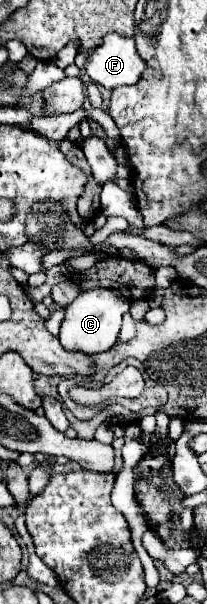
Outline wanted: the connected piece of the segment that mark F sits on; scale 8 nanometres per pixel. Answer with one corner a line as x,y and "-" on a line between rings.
119,32
105,34
101,46
89,52
85,62
89,78
107,90
137,84
143,70
145,60
137,56
135,40
131,36
121,36

